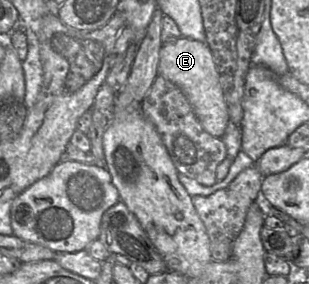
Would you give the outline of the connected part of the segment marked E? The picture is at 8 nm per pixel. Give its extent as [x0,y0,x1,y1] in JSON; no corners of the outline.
[158,36,229,138]

